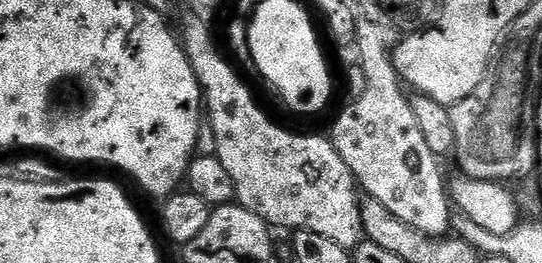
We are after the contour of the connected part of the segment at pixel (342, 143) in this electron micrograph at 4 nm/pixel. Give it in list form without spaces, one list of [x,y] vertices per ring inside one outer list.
[[[373,25],[361,26],[357,43],[366,87],[350,101],[354,103],[339,113],[334,128],[328,132],[329,138],[369,198],[380,201],[412,229],[424,235],[445,236],[449,232],[450,211],[452,215],[448,183],[445,178],[442,180],[439,156],[428,149],[424,133],[416,125],[416,113],[412,113],[410,99],[394,67],[392,46]]]

